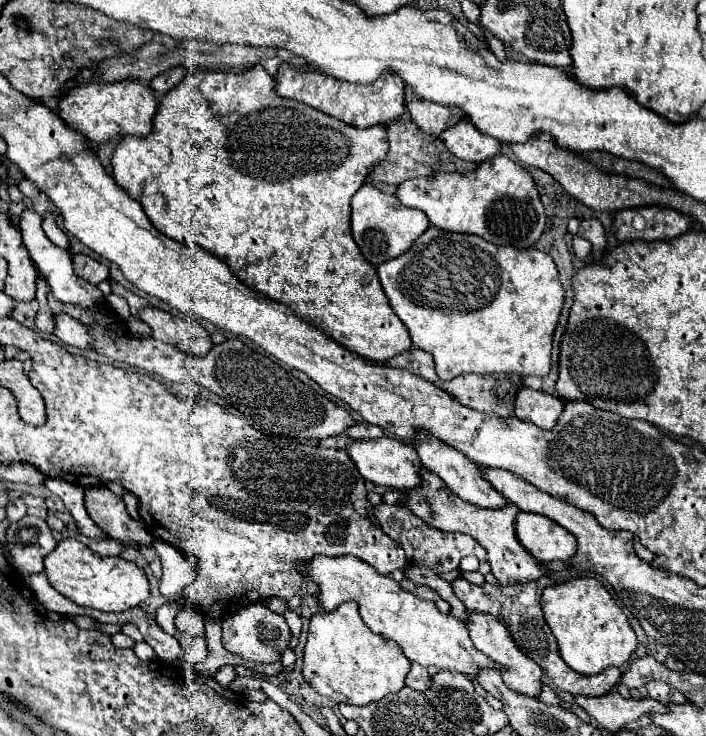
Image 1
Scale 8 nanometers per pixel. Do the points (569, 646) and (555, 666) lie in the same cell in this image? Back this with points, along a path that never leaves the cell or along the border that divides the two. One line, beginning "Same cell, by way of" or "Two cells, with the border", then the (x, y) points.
Two cells, with the border (543, 617), (550, 630), (552, 630), (552, 634), (556, 637), (558, 650), (564, 662), (578, 674), (584, 676), (599, 674)

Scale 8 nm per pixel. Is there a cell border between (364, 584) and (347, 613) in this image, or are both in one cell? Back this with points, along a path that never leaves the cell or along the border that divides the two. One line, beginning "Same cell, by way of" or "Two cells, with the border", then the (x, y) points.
Two cells, with the border (318, 610), (331, 612), (346, 602), (356, 602), (360, 618), (362, 618), (364, 624), (374, 634), (395, 642), (402, 649), (404, 656), (411, 662)

